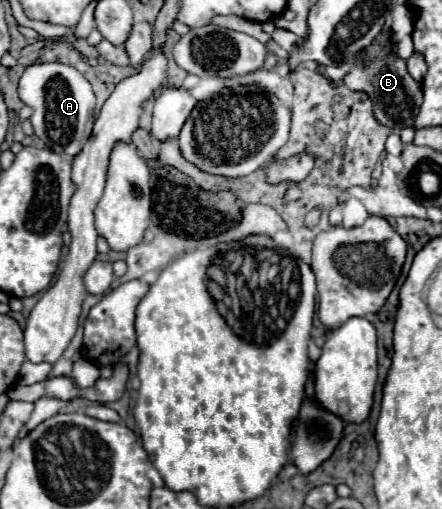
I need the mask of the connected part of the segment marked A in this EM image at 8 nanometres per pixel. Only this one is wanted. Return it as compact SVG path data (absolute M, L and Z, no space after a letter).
M63 63L31 65L19 81L19 97L33 109L31 123L45 147L71 157L81 153L95 123L95 95L91 83L77 69Z

